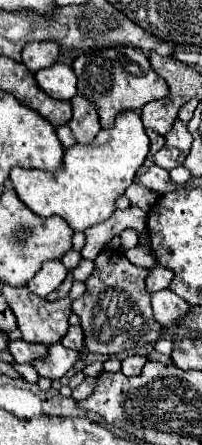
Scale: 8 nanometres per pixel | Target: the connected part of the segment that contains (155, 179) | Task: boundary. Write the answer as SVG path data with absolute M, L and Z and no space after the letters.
M152 165L142 177L138 177L138 183L146 185L148 189L156 191L156 193L166 193L166 191L172 191L172 189L186 189L186 185L174 185L168 171L158 167L158 165Z

